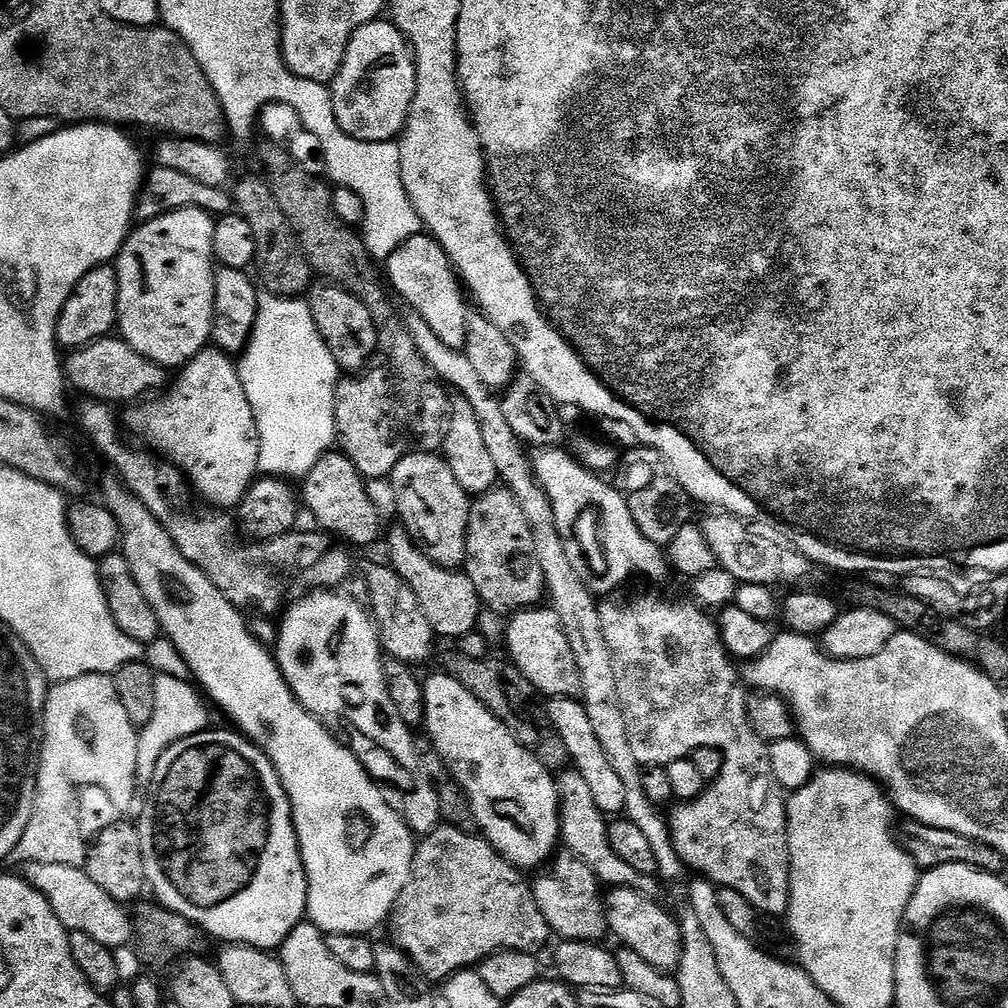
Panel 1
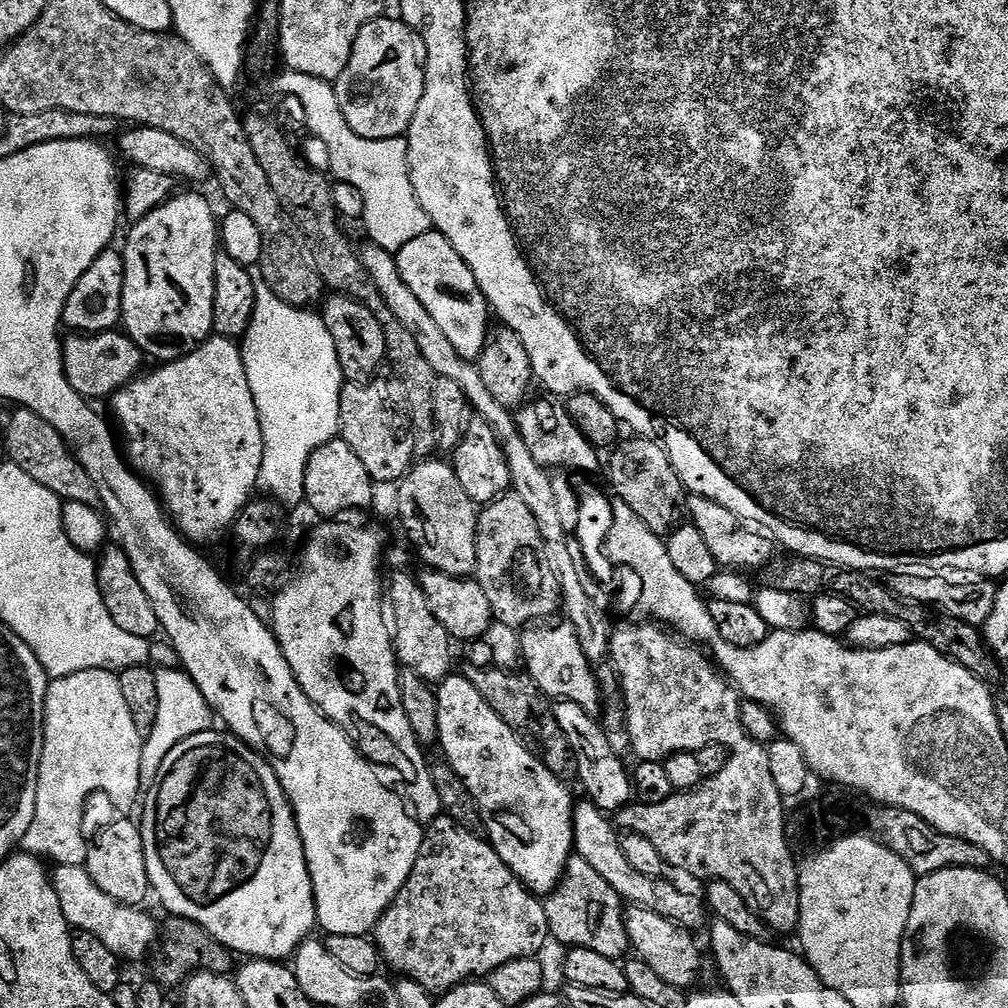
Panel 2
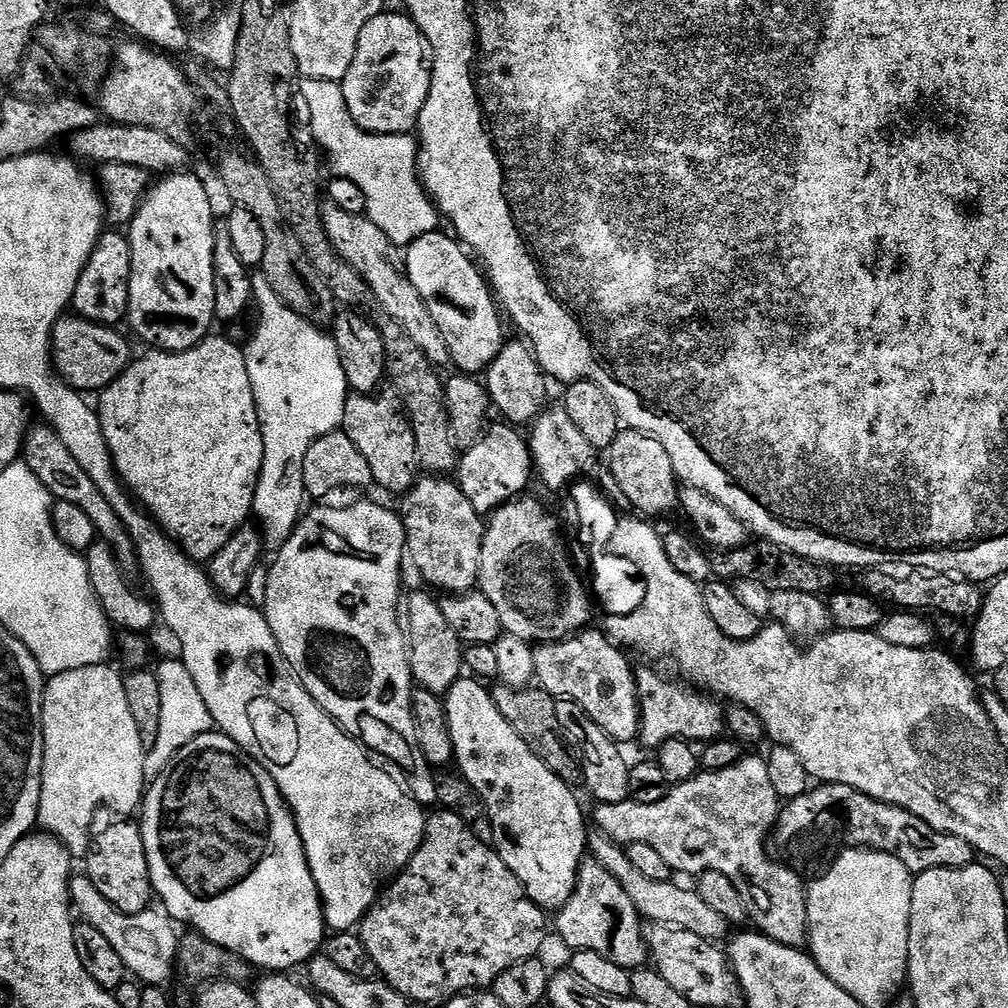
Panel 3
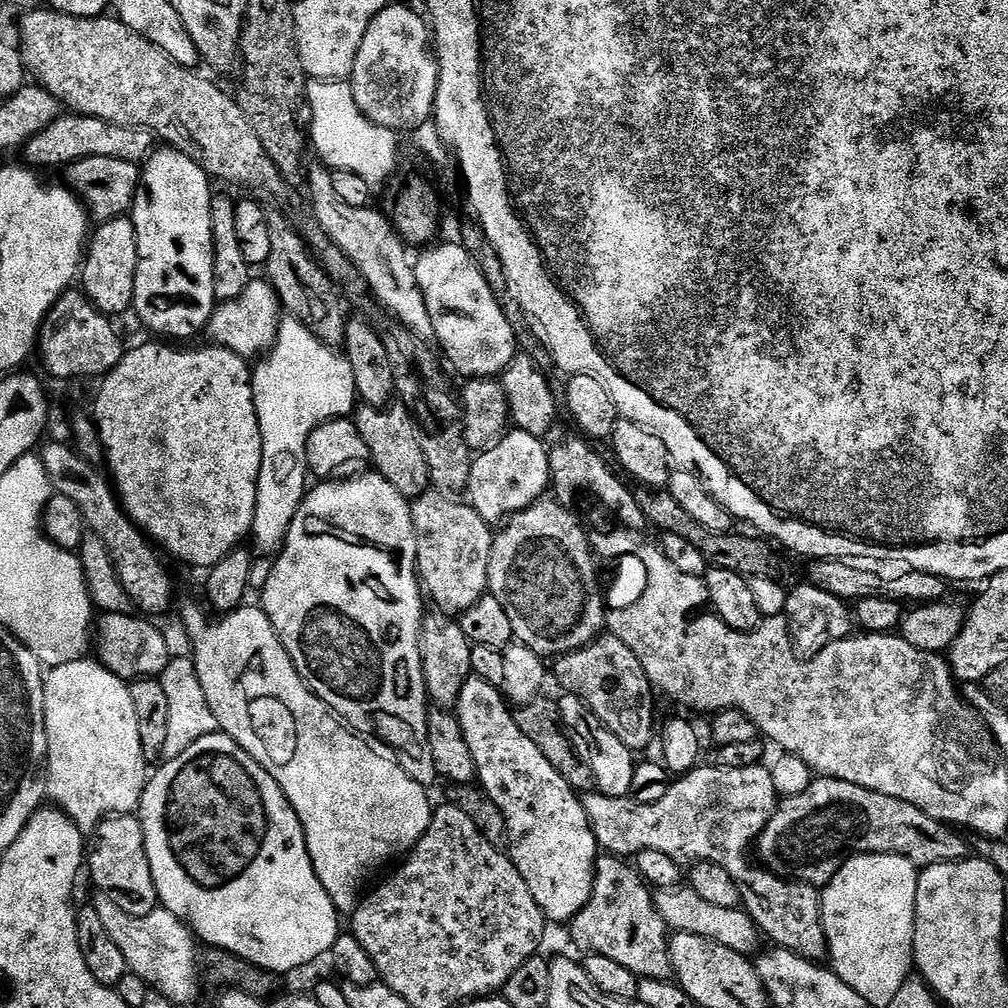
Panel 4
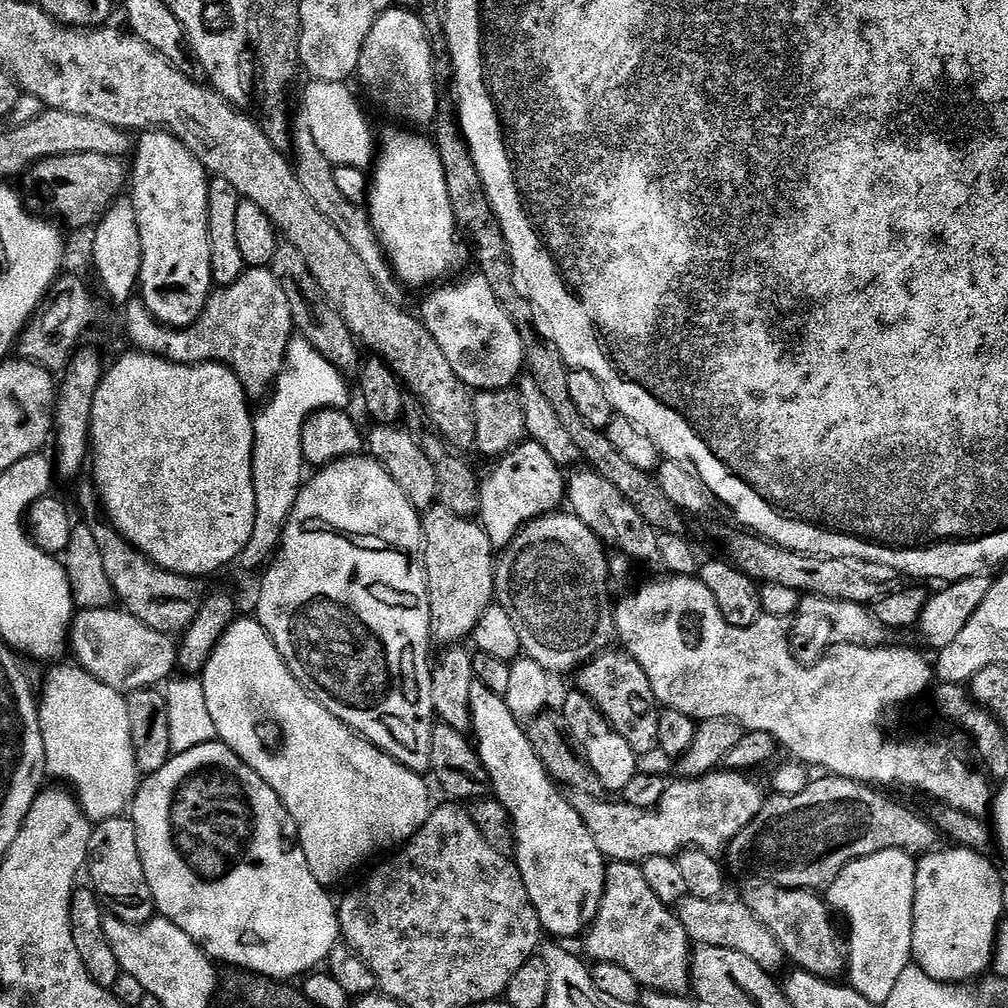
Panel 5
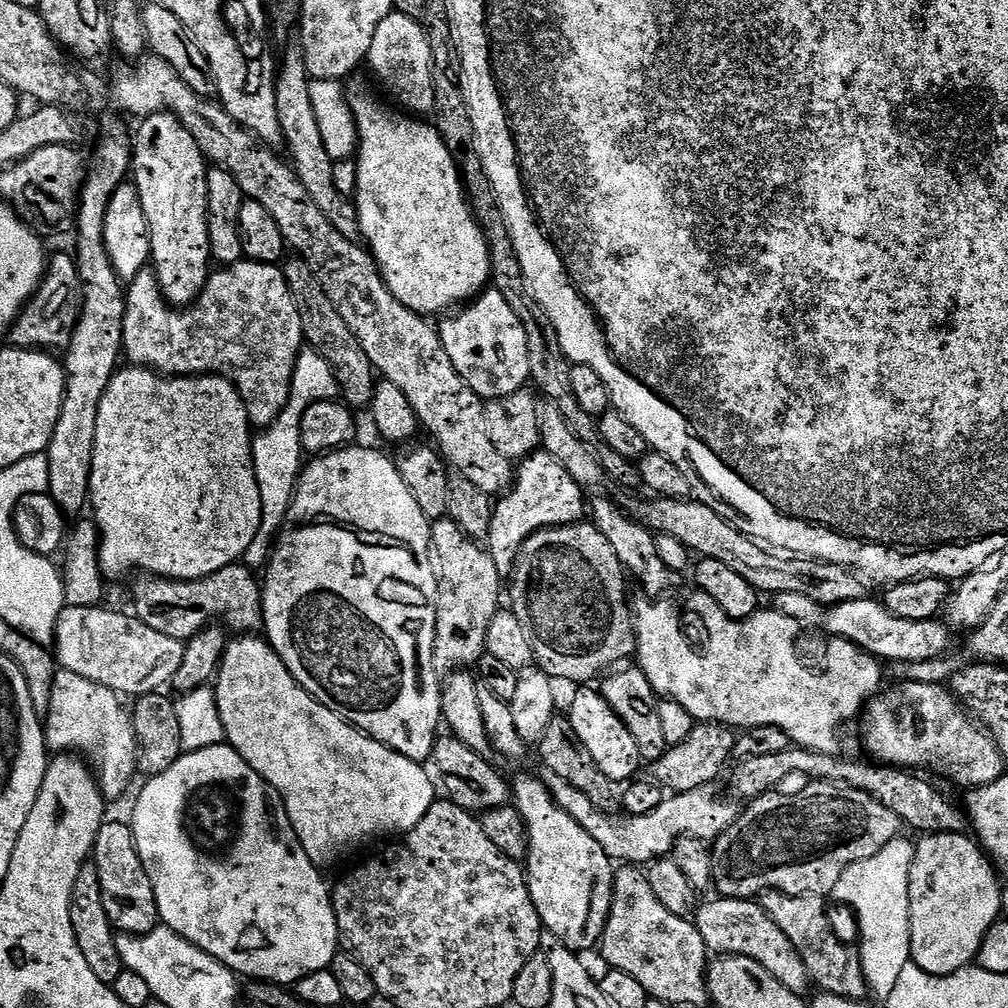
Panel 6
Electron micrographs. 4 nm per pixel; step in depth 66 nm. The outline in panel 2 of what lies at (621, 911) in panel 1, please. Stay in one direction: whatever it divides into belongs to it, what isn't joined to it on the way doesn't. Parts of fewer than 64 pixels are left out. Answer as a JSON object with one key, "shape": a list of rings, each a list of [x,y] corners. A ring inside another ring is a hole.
{"shape":[[[635,906],[627,909],[624,925],[631,951],[642,962],[646,962],[646,966],[650,966],[650,970],[654,970],[662,982],[670,982],[670,986],[685,990],[693,987],[691,984],[700,976],[700,948],[689,929],[680,928],[674,922],[662,918],[662,914],[654,914],[654,910]]]}

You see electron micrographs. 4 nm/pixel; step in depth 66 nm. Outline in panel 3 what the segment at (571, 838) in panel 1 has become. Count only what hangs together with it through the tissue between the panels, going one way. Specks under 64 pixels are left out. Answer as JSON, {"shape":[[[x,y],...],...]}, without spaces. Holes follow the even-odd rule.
{"shape":[[[598,830],[593,831],[588,837],[588,852],[591,859],[606,866],[606,870],[610,870],[610,874],[614,874],[614,878],[618,878],[618,882],[622,882],[622,890],[626,890],[626,894],[630,894],[630,902],[634,902],[634,906],[645,921],[690,930],[690,934],[698,934],[698,938],[706,938],[713,942],[720,942],[724,935],[726,935],[725,937],[729,935],[728,920],[722,918],[722,914],[717,914],[691,887],[683,888],[682,885],[676,884],[677,882],[672,880],[653,882],[652,879],[646,878],[630,863],[627,851],[606,834],[602,834]]]}

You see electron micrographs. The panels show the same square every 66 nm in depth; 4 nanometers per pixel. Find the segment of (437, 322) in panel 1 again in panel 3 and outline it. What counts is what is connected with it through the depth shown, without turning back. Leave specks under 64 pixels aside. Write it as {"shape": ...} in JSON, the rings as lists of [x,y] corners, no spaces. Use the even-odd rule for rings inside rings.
{"shape":[[[440,230],[431,232],[408,245],[408,277],[414,282],[414,290],[422,294],[430,318],[438,322],[438,330],[442,330],[446,338],[451,363],[456,363],[461,373],[480,374],[504,349],[506,335],[500,325],[502,312],[485,273],[477,265],[477,269],[472,265],[473,257],[462,247],[461,241],[442,233]]]}

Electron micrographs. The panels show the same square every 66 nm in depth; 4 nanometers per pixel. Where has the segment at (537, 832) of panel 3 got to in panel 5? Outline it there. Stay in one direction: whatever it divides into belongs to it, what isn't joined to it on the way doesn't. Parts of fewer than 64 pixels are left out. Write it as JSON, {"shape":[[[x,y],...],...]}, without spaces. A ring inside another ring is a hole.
{"shape":[[[477,683],[470,686],[470,710],[470,736],[488,775],[491,795],[508,811],[508,818],[512,821],[514,863],[526,886],[526,894],[530,894],[530,902],[538,914],[540,927],[547,935],[549,932],[552,938],[583,937],[598,914],[606,882],[606,861],[598,850],[598,842],[590,838],[590,830],[586,830],[586,822],[578,818],[578,810],[574,810],[571,799],[567,795],[563,796],[565,793],[544,769],[538,754],[534,754],[534,746],[530,746],[525,725],[517,720],[504,697]]]}

